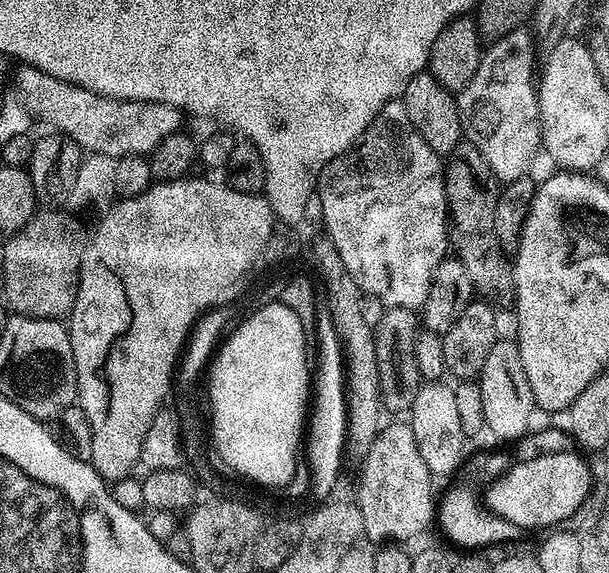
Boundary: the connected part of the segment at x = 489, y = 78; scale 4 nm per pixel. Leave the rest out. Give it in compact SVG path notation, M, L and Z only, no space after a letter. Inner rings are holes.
M523 26L514 28L508 36L494 41L484 51L477 66L477 74L473 74L469 86L465 86L465 90L458 93L457 96L459 117L463 127L463 140L479 151L481 158L485 158L496 181L502 182L504 185L524 179L530 173L527 171L530 170L531 163L535 160L535 151L538 153L541 148L535 50L537 51L537 48L533 43L532 33Z

